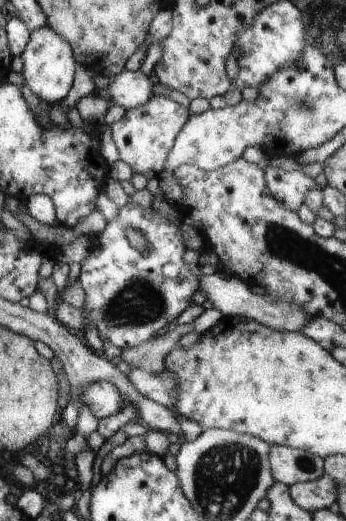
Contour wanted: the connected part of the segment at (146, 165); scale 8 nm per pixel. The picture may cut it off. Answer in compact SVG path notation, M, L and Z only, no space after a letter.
M154 95L146 104L126 110L124 116L110 126L119 159L126 162L134 173L143 174L147 180L159 178L176 135L190 115L188 108L170 97L158 95Z

